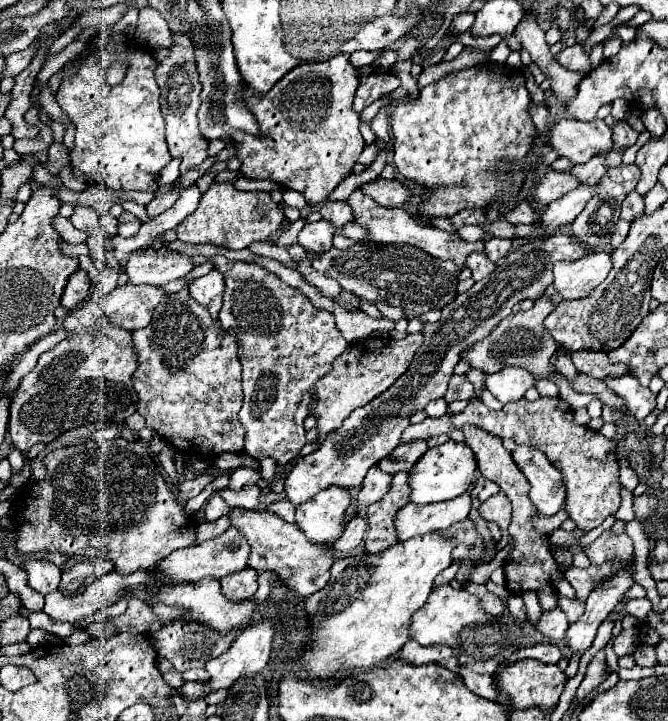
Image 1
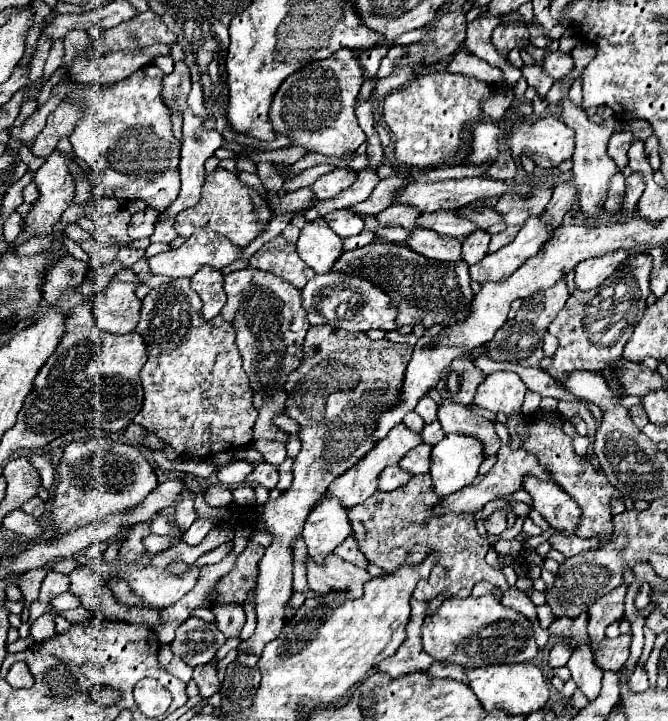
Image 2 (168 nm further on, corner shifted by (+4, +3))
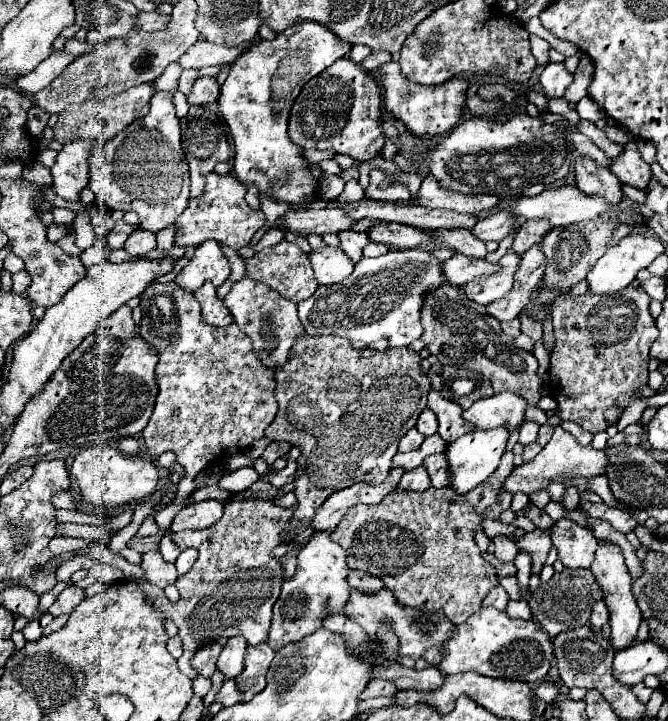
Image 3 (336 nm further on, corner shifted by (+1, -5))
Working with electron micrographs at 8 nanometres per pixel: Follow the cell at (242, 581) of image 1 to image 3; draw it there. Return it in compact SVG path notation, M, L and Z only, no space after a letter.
M235 635L229 637L219 659L217 659L217 669L229 677L235 679L235 675L239 675L239 671L243 671L243 655L247 649L247 639L243 635Z

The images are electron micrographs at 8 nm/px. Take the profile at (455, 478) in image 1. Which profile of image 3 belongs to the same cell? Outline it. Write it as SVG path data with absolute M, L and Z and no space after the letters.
M489 429L489 431L471 431L457 441L449 443L445 449L447 463L449 463L449 483L459 493L465 495L477 485L481 485L499 465L501 455L505 453L505 445L509 439L509 431L503 429Z

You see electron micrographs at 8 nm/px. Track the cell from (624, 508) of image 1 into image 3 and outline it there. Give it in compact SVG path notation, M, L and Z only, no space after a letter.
M536 530L535 532L527 532L520 537L516 543L519 550L531 553L532 569L529 580L529 590L534 591L541 584L540 572L547 558L549 549L553 547L549 533L547 531Z

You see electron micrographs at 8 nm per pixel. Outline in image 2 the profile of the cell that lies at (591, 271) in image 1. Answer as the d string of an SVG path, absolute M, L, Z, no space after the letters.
M610 251L608 255L586 259L576 267L576 287L590 291L598 287L604 279L612 277L614 271L628 259L628 251Z

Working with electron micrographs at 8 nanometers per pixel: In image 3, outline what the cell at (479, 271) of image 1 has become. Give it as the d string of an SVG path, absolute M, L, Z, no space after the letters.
M435 229L431 231L433 235L439 235L439 245L451 247L467 257L487 257L487 249L485 243L481 239L477 239L469 229Z

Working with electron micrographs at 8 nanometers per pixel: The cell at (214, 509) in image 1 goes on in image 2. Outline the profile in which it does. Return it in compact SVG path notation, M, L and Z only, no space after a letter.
M198 519L192 523L192 527L180 537L180 541L188 543L188 545L200 545L202 539L208 535L208 531L214 527L212 519Z

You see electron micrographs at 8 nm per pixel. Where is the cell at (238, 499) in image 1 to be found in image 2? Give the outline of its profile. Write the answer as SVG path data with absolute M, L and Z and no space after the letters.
M212 485L204 491L204 499L210 507L224 507L232 503L232 491L224 485Z

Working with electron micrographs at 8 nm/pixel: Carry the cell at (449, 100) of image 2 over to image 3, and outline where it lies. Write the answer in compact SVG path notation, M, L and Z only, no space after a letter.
M391 61L379 69L381 81L379 85L385 87L385 109L391 117L399 119L407 131L411 131L419 139L433 139L447 135L465 119L465 99L467 99L467 77L455 77L439 87L419 87L409 79L403 79L399 71L399 63Z

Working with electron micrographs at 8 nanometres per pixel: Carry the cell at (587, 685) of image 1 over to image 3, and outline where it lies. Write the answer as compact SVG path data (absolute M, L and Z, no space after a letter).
M599 601L599 603L595 603L593 613L591 613L591 627L601 629L607 623L609 623L609 609L607 609L605 601Z

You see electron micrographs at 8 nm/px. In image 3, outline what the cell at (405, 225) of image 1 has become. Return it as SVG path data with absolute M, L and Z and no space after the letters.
M455 253L447 261L441 261L441 271L453 285L469 283L471 279L479 275L491 275L491 271L497 271L497 269L499 265L491 265L485 259L473 259L473 257L465 257L459 253Z

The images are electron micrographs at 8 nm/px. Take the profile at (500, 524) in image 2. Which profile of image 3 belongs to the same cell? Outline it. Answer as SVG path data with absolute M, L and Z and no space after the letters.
M495 535L491 541L493 541L493 545L495 545L493 555L495 555L499 561L513 561L513 559L515 559L517 547L515 547L515 543L513 543L507 535Z

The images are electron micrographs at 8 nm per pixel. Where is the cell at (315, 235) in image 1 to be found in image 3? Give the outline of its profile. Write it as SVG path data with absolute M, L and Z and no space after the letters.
M321 247L309 253L311 267L319 285L331 285L343 281L353 271L353 261L343 253L341 247Z

